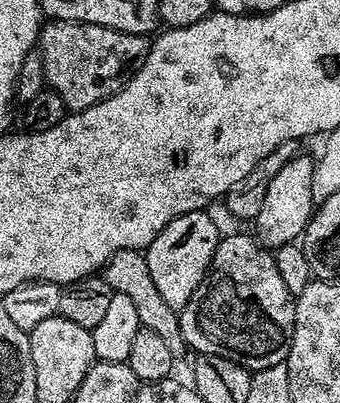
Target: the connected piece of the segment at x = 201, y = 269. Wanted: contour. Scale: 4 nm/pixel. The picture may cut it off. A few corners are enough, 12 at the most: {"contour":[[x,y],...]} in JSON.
{"contour":[[203,210],[178,216],[144,260],[166,305],[185,307],[222,231]]}

